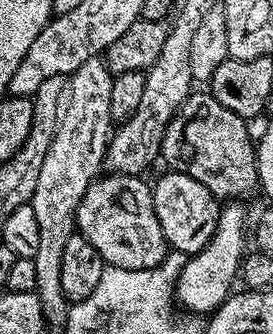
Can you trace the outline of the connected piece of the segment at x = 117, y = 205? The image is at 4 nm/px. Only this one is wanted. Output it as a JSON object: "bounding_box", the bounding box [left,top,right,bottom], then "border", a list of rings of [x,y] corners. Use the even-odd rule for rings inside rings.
{"bounding_box":[75,175,168,270],"border":[[[100,175],[91,183],[89,190],[85,190],[79,209],[75,211],[78,235],[84,236],[97,250],[97,254],[101,254],[104,265],[125,270],[145,270],[157,266],[168,254],[167,239],[161,230],[161,222],[157,222],[157,214],[153,210],[152,185],[146,184],[143,179],[142,175]]]}

